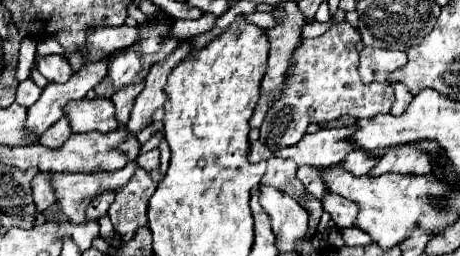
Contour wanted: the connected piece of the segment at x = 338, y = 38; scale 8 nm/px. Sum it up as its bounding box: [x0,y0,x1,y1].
[260,23,394,151]

